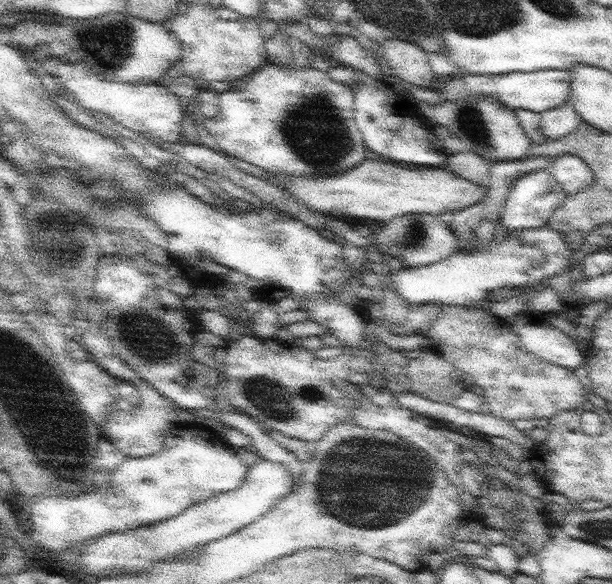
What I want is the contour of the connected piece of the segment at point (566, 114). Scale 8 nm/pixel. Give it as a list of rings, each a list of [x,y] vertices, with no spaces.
[[[569,100],[559,108],[542,113],[541,130],[547,141],[557,140],[575,130],[581,121],[581,115]]]

